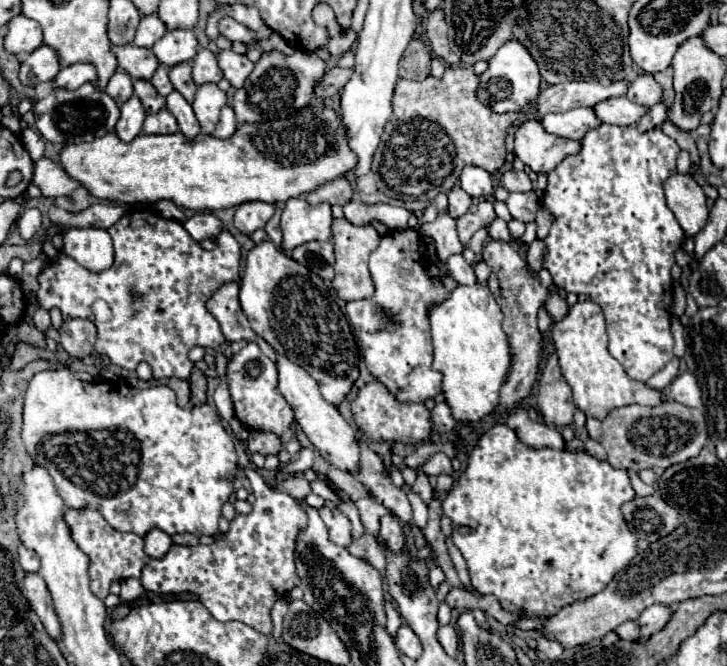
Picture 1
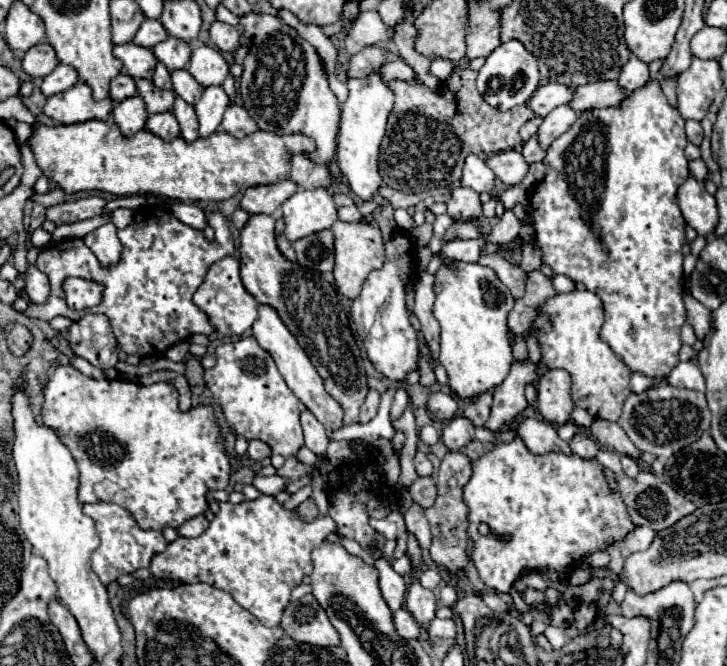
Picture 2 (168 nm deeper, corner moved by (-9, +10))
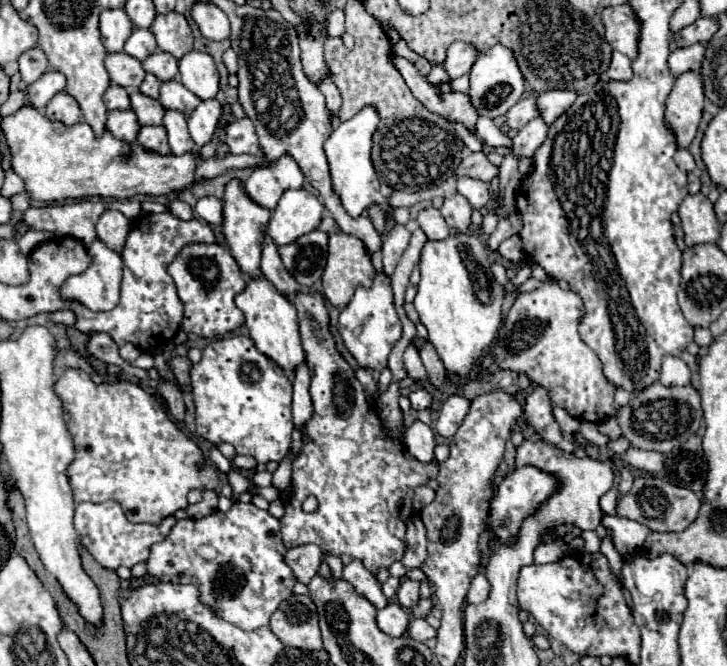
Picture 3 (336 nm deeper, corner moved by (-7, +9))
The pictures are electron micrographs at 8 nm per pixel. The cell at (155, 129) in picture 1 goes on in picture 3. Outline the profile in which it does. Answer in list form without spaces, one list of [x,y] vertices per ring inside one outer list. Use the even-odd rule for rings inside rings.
[[[142,126],[136,142],[148,152],[156,152],[162,156],[170,154],[170,148],[166,146],[166,130],[162,130],[162,126]]]

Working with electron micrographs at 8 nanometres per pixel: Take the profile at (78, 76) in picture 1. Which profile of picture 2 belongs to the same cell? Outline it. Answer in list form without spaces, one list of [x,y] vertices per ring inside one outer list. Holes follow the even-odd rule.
[[[60,63],[48,77],[44,77],[44,81],[42,81],[42,93],[46,97],[62,93],[62,91],[74,87],[78,83],[78,79],[80,77],[78,77],[78,71],[74,67]]]

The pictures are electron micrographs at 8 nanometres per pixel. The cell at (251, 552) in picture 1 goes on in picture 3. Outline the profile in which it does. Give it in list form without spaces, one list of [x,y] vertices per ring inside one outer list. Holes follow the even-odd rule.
[[[234,504],[226,514],[214,512],[200,520],[178,520],[172,532],[158,544],[152,546],[150,558],[146,562],[148,574],[160,578],[162,582],[180,582],[180,584],[194,584],[202,594],[202,604],[222,616],[226,622],[242,628],[242,630],[256,630],[260,626],[268,626],[272,612],[280,606],[282,600],[292,596],[292,588],[296,578],[284,558],[284,544],[280,536],[280,522],[270,516],[266,510],[256,508],[254,504]],[[228,566],[228,574],[220,574],[220,568]]]

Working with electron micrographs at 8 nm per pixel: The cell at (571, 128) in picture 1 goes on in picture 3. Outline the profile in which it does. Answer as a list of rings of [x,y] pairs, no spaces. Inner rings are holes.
[[[534,118],[530,120],[526,126],[522,126],[518,130],[518,134],[512,138],[508,150],[510,150],[510,156],[532,156],[534,150],[538,146],[542,146],[542,142],[546,140],[546,130],[548,126],[542,126],[542,118]]]

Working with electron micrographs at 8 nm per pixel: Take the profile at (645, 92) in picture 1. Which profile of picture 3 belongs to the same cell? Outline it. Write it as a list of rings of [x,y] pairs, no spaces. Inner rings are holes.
[[[614,50],[610,66],[606,70],[606,76],[610,80],[630,80],[632,78],[632,60]]]

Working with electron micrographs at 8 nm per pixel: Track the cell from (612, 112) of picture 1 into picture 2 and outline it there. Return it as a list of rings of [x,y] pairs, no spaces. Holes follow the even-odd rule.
[[[596,81],[596,83],[576,87],[576,97],[570,101],[570,105],[576,111],[620,107],[626,97],[628,97],[628,91],[622,89],[618,81]]]

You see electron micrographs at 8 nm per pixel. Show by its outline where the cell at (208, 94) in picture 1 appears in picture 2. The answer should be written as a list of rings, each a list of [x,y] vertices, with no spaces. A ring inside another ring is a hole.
[[[210,85],[204,89],[200,101],[194,105],[200,121],[200,137],[208,137],[220,127],[228,105],[230,105],[230,99],[222,85]]]

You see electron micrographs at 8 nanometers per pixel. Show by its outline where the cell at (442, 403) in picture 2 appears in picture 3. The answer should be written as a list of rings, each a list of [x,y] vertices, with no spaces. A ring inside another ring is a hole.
[[[418,388],[418,390],[410,392],[408,400],[410,400],[410,406],[412,406],[414,410],[426,410],[426,408],[432,406],[432,396],[430,396],[424,388]]]

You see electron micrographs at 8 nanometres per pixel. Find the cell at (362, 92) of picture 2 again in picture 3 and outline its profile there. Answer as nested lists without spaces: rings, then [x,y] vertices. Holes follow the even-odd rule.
[[[374,108],[360,110],[354,118],[340,122],[340,126],[330,134],[330,138],[324,142],[324,152],[330,164],[330,176],[332,176],[332,188],[336,196],[340,198],[344,210],[358,218],[372,202],[384,202],[386,198],[380,192],[380,182],[374,172],[372,160],[370,160],[370,148],[372,148],[372,134],[378,128],[378,114]]]

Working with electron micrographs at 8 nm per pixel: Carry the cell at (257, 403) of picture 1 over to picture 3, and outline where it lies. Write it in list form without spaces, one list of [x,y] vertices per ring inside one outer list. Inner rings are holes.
[[[248,336],[212,340],[202,350],[202,360],[190,370],[194,394],[196,432],[220,446],[224,442],[262,464],[280,462],[292,444],[292,382],[268,356],[260,354]]]

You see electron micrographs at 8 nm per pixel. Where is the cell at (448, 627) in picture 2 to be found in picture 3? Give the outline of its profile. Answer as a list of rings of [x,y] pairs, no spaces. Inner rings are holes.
[[[416,618],[416,620],[412,620],[412,622],[408,624],[406,634],[408,634],[410,638],[414,638],[414,640],[424,642],[424,640],[428,640],[428,638],[434,638],[434,636],[436,636],[436,630],[434,630],[424,618]]]

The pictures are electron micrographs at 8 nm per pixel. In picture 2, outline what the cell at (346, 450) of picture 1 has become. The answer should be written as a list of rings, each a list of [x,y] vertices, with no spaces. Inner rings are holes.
[[[260,305],[258,307],[258,321],[252,325],[254,337],[258,339],[258,343],[274,357],[276,367],[280,371],[280,375],[284,377],[286,385],[292,389],[292,393],[304,403],[304,407],[326,427],[326,431],[338,431],[344,427],[344,409],[342,405],[324,389],[324,381],[322,377],[316,373],[316,367],[312,365],[312,361],[308,359],[308,355],[304,353],[304,349],[298,345],[298,341],[292,337],[292,333],[288,333],[286,325],[280,321],[280,317],[276,315],[276,311],[268,305]]]

